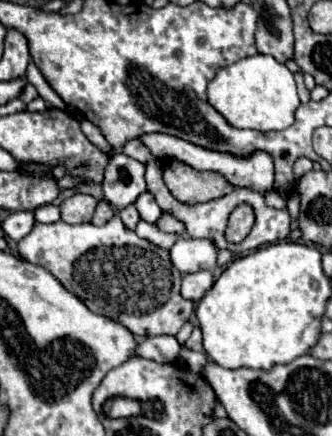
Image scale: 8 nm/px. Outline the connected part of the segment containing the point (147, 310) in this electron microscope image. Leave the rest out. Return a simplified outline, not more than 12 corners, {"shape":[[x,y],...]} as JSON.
{"shape":[[35,224],[19,256],[137,338],[193,312],[169,250],[107,224]]}

